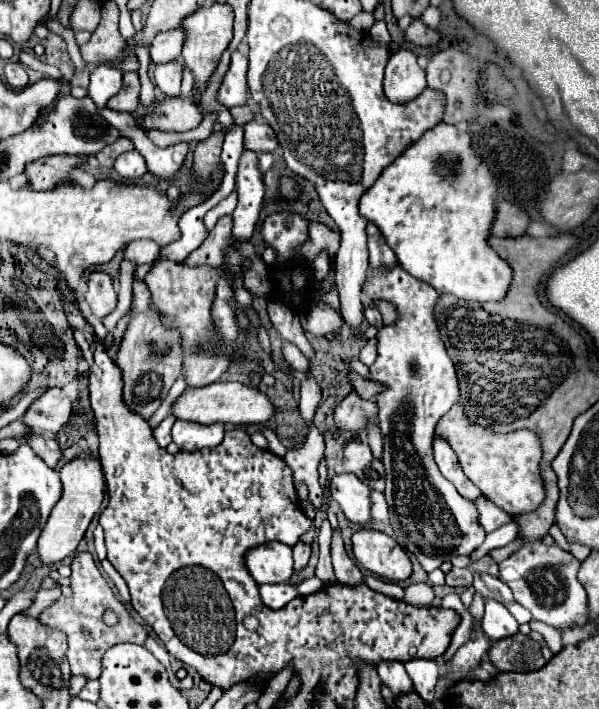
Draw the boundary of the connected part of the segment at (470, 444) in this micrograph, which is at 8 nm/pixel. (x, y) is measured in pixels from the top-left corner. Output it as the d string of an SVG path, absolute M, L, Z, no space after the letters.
M452 407L438 421L436 431L456 451L466 477L470 477L470 481L482 491L484 497L494 501L508 515L530 513L538 509L538 503L542 503L544 499L542 477L538 475L542 449L538 447L538 439L534 439L532 431L512 431L510 435L494 435L490 429L482 429L480 425L470 423L464 415L464 409L460 407Z

